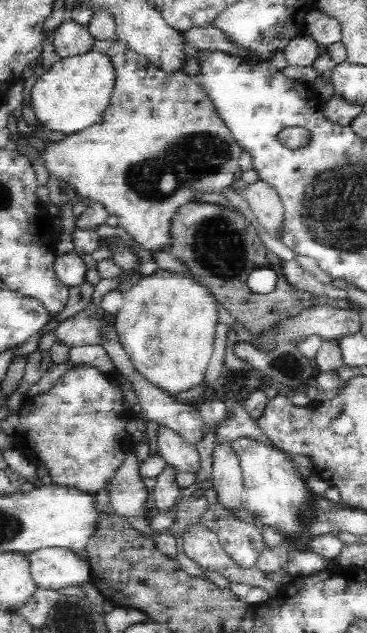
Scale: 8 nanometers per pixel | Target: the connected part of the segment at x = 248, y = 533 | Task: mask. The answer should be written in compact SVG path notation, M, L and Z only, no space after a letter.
M219 502L208 505L200 522L217 534L221 547L239 567L250 568L256 565L264 545L258 524L233 517Z

